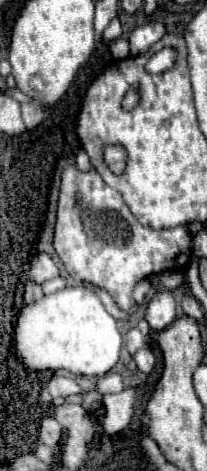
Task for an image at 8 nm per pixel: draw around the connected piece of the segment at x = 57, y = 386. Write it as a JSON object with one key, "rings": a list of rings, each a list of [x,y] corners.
{"rings":[[[53,375],[47,383],[47,391],[53,397],[69,397],[69,395],[81,393],[79,385],[71,377],[63,377],[63,375]]]}

